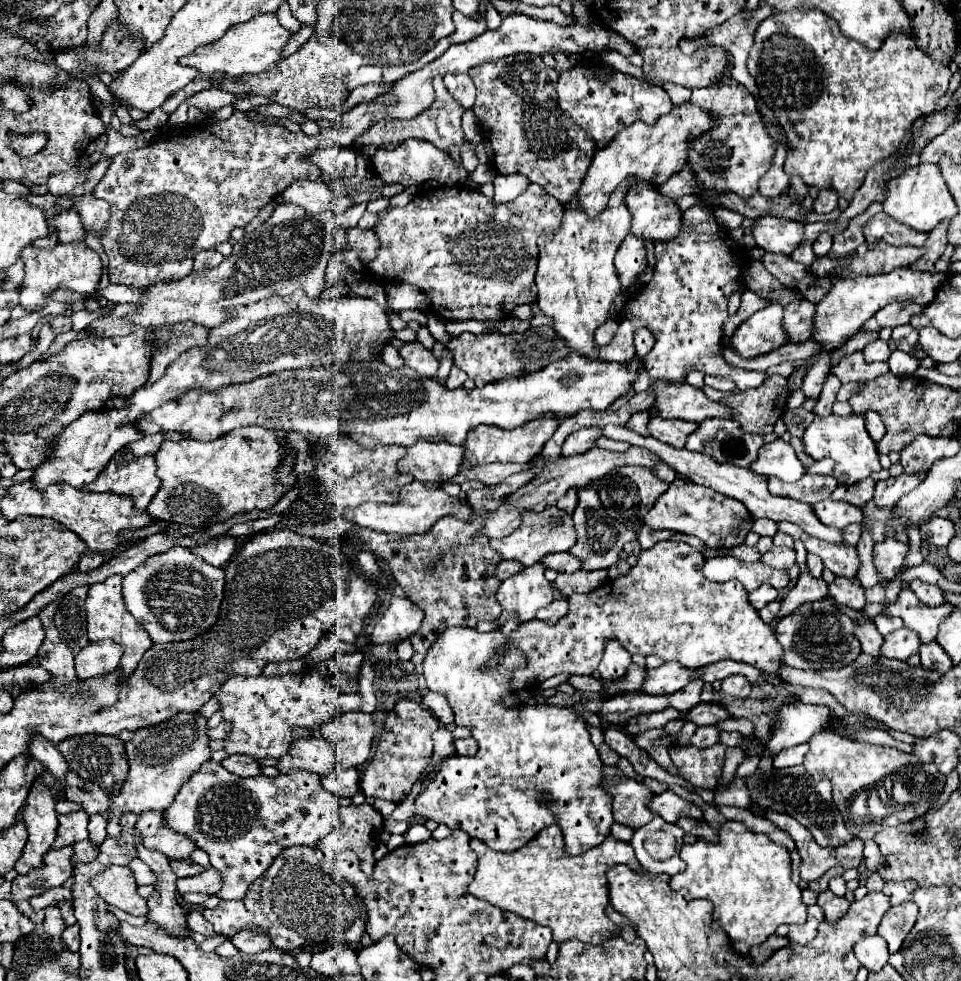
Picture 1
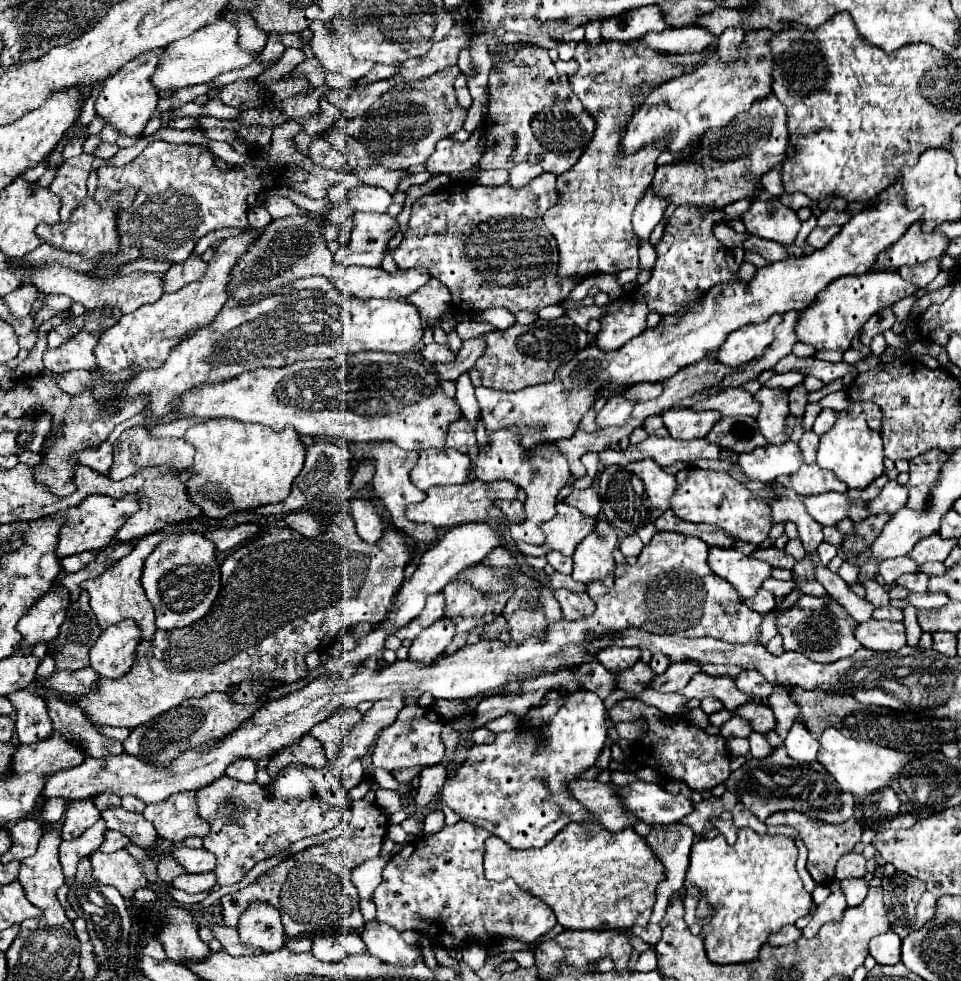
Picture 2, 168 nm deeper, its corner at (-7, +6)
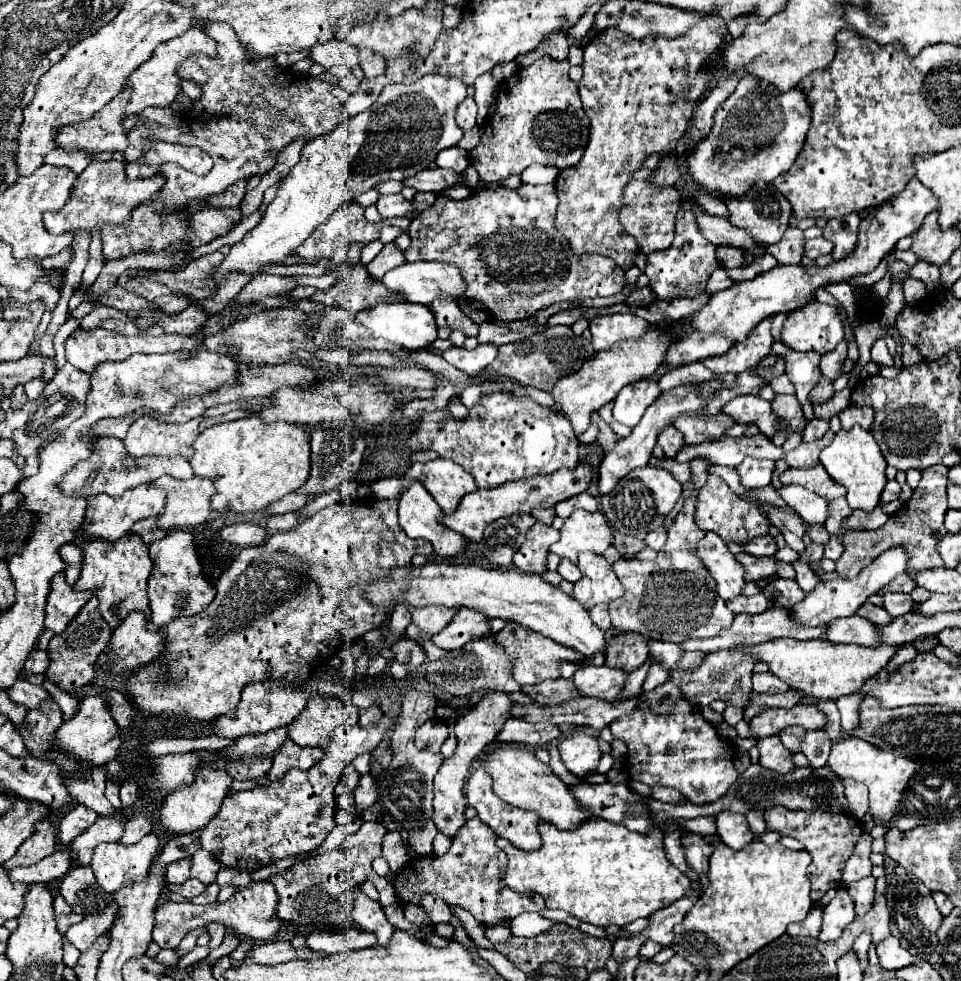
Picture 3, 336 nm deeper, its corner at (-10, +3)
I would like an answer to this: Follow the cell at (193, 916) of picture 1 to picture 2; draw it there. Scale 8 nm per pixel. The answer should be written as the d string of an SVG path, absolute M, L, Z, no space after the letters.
M208 925L214 933L214 939L218 939L222 943L222 947L230 953L230 955L254 955L254 953L262 953L262 951L256 951L256 949L246 949L244 945L240 945L238 941L238 931L236 927L226 927L226 925Z

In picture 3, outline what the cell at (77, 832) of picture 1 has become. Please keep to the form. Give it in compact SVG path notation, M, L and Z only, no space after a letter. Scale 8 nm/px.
M77 804L75 808L71 808L65 818L59 824L59 840L63 844L71 844L81 832L85 832L93 822L97 820L97 812Z

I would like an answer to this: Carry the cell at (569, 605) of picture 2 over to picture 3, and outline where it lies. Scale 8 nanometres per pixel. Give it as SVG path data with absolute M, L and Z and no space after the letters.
M597 604L597 608L591 608L589 610L589 616L591 620L601 628L601 630L607 630L611 626L611 618L609 618L609 610L605 604Z

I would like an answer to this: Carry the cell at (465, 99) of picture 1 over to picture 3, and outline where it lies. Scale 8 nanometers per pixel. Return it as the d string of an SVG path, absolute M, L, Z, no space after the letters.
M465 98L463 104L457 108L457 124L461 130L471 130L477 118L477 104L473 98Z

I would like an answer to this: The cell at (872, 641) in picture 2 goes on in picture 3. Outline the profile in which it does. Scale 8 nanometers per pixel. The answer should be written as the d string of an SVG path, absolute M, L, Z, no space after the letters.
M861 616L831 620L825 628L825 640L833 644L861 644L861 646L881 644L881 636L877 636L875 626Z

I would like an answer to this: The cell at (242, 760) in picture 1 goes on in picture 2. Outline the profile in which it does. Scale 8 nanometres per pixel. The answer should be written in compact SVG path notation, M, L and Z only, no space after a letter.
M236 759L234 763L228 765L226 773L238 781L244 781L244 783L250 783L256 779L256 763L250 761L250 759Z

